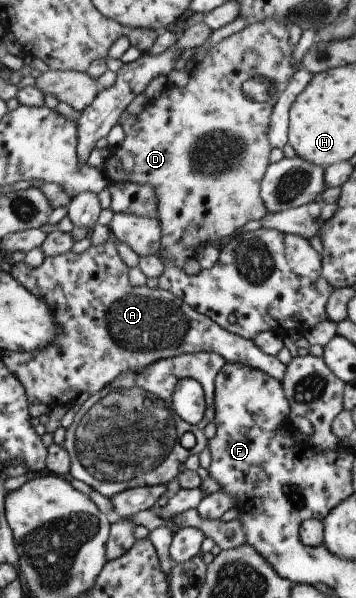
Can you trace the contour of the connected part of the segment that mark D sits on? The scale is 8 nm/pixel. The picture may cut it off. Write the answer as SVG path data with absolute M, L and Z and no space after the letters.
M273 19L269 20L261 20L256 21L255 23L250 23L249 25L245 26L245 28L239 32L233 33L230 36L221 39L218 43L216 43L214 46L212 46L203 56L201 59L201 62L197 63L192 67L192 69L189 71L189 80L187 85L185 85L184 88L176 88L173 86L168 85L165 87L163 91L156 97L155 101L150 100L147 101L146 106L141 110L140 114L136 116L131 116L126 113L123 113L119 119L119 125L122 127L122 130L124 131L124 138L123 141L118 146L115 146L113 148L110 148L111 151L109 153L109 156L105 158L104 162L101 165L100 170L103 172L104 177L109 182L131 182L136 184L147 184L150 185L153 189L155 189L156 193L156 212L157 212L157 220L159 221L159 227L161 232L161 239L160 239L160 246L158 249L157 255L159 255L163 261L170 261L172 264L182 269L183 265L187 263L187 261L194 257L195 250L198 247L204 246L208 243L213 243L213 241L219 241L219 239L223 239L223 237L231 237L234 233L237 231L240 231L240 228L242 225L245 225L247 221L249 220L256 220L261 219L266 213L266 209L264 208L264 205L261 203L261 198L258 194L258 189L260 186L261 178L263 177L263 174L265 173L265 170L267 169L267 166L270 164L268 160L268 155L270 154L271 146L269 146L269 143L267 142L267 126L269 125L269 115L271 115L271 109L273 109L273 105L275 105L275 101L279 94L283 91L285 86L287 85L287 82L290 80L291 75L299 69L301 69L301 65L299 63L299 67L292 66L292 46L289 45L287 42L288 38L288 26L286 25L287 22L277 21Z

